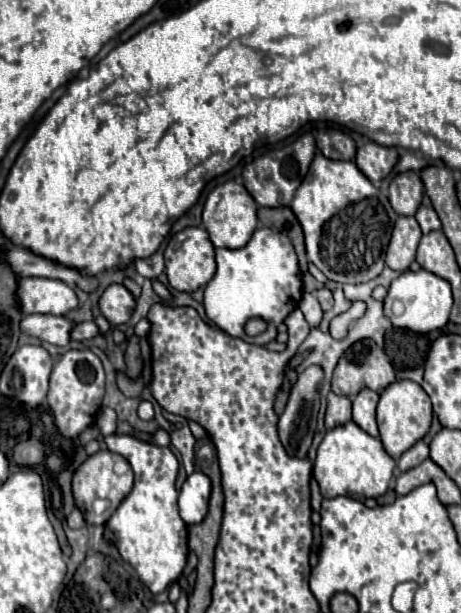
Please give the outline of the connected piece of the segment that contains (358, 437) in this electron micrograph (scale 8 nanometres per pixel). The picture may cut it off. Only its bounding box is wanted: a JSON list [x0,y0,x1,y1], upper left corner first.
[312,422,396,498]

